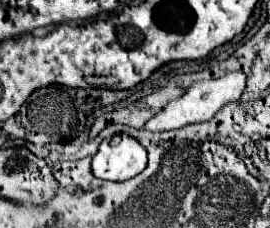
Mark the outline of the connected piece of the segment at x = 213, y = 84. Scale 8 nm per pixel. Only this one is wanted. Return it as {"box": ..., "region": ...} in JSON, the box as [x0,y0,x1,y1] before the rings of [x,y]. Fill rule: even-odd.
{"box":[145,71,245,133],"region":[[[239,71],[227,73],[225,77],[211,79],[211,81],[195,81],[183,97],[173,99],[163,111],[159,111],[151,121],[147,121],[145,129],[153,131],[153,133],[161,133],[161,131],[173,131],[173,129],[179,129],[179,127],[185,127],[191,123],[211,121],[215,117],[215,113],[223,109],[223,105],[227,105],[231,101],[239,101],[243,91],[245,91],[245,75]]]}

